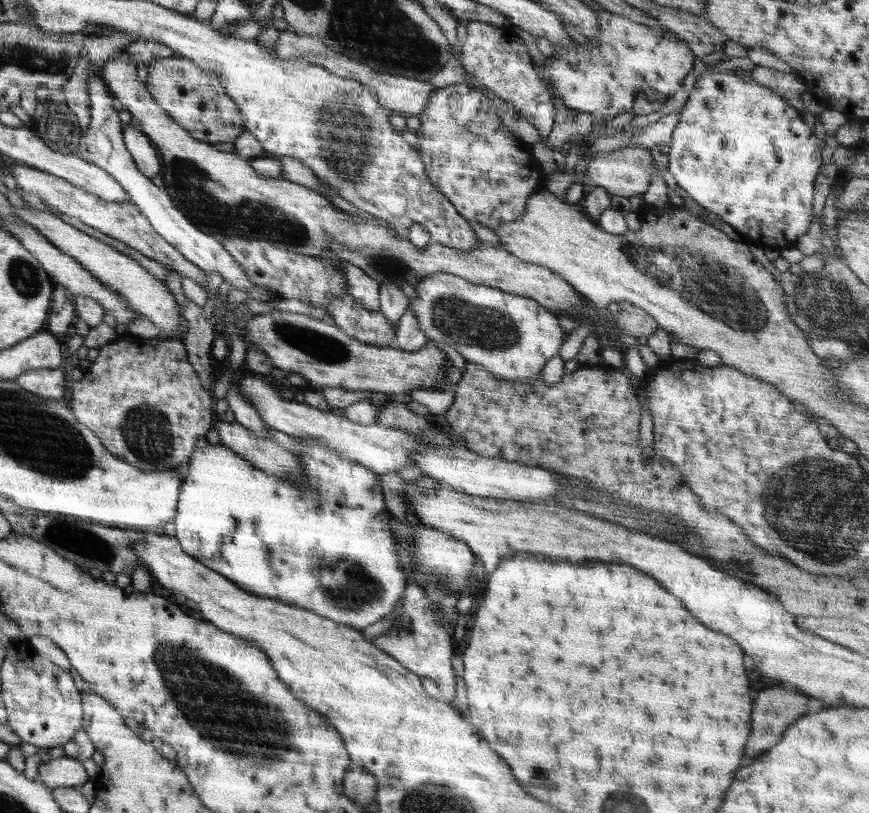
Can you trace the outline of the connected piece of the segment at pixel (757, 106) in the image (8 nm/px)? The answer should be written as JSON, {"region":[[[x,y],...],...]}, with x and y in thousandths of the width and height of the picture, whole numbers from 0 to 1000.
{"region":[[[811,86],[801,100],[799,108],[793,113],[792,123],[781,138],[781,149],[769,178],[771,181],[769,219],[777,221],[778,226],[789,234],[789,239],[796,246],[801,246],[802,251],[808,253],[811,260],[817,258],[843,279],[855,292],[858,300],[878,308],[893,308],[899,311],[902,306],[914,303],[921,292],[928,289],[928,284],[930,284],[930,279],[936,271],[937,228],[941,210],[947,203],[946,185],[948,185],[949,173],[941,170],[932,160],[930,153],[925,150],[923,137],[907,128],[894,114],[888,113],[877,103],[872,103],[862,92],[846,89],[841,91],[823,90],[819,86]]]}

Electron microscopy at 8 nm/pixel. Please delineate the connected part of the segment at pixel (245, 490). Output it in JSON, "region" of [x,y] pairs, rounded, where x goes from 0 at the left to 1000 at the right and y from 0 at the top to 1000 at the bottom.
{"region":[[[345,539],[345,541],[348,556],[350,557],[341,561],[349,568],[351,593],[346,593],[346,595],[331,593],[330,588],[306,583],[303,578],[290,573],[288,568],[281,566],[267,552],[257,547],[246,550],[239,546],[235,551],[224,550],[217,567],[211,574],[213,581],[211,584],[211,597],[207,598],[207,608],[200,636],[201,661],[207,667],[209,677],[216,684],[235,692],[235,696],[247,701],[251,706],[259,708],[274,723],[278,723],[283,728],[292,728],[297,733],[311,733],[311,736],[318,736],[318,738],[325,738],[325,740],[331,740],[331,743],[338,743],[338,745],[348,745],[348,748],[358,750],[369,759],[379,760],[392,769],[400,769],[406,774],[415,776],[421,770],[430,768],[430,765],[436,764],[441,759],[450,759],[450,753],[453,750],[458,736],[460,736],[468,720],[468,712],[461,696],[459,696],[457,685],[459,680],[459,677],[457,677],[459,664],[457,662],[459,658],[455,657],[455,652],[449,646],[449,629],[444,625],[435,583],[423,578],[420,573],[400,566],[388,556],[382,556],[376,549],[371,549],[367,544],[362,544],[362,541],[349,541],[349,539]]]}

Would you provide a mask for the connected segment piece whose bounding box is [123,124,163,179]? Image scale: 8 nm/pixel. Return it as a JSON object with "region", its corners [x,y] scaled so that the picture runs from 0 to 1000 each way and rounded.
{"region":[[[148,153],[142,157],[142,173],[152,191],[158,208],[171,220],[185,214],[188,202],[176,175],[161,160]]]}

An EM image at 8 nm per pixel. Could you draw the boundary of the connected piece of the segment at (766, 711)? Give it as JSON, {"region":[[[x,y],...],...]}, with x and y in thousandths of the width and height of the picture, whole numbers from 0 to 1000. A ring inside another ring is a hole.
{"region":[[[886,846],[886,849],[877,849],[872,854],[872,861],[865,873],[865,900],[863,900],[863,908],[858,915],[858,927],[854,932],[854,942],[863,942],[863,932],[868,937],[870,932],[875,932],[881,925],[881,920],[893,918],[893,913],[898,913],[898,908],[901,907],[900,898],[907,897],[911,889],[916,888],[923,881],[921,876],[930,876],[928,856],[928,854],[923,856],[923,851],[918,854],[914,849],[902,849],[902,846]]]}

